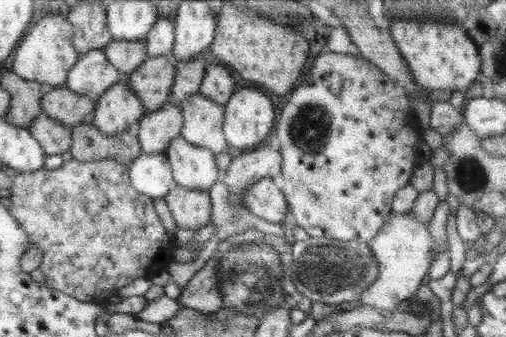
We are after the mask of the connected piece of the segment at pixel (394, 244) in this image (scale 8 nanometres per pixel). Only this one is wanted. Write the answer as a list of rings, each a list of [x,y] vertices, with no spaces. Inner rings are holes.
[[[413,212],[405,214],[392,213],[387,225],[370,241],[371,253],[377,261],[377,280],[357,298],[362,306],[371,306],[381,310],[395,309],[401,302],[411,299],[422,285],[436,255],[439,254],[439,244],[428,229],[429,222],[419,222]]]

